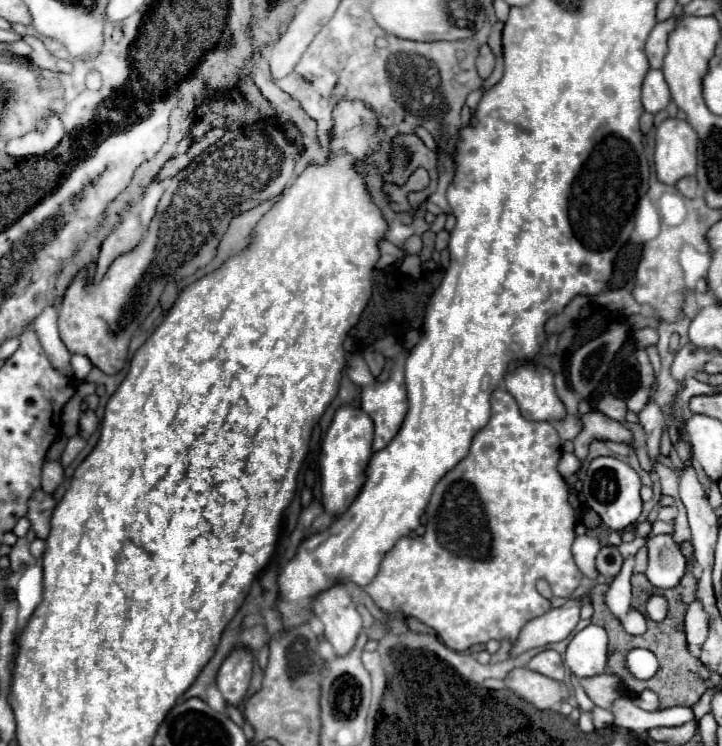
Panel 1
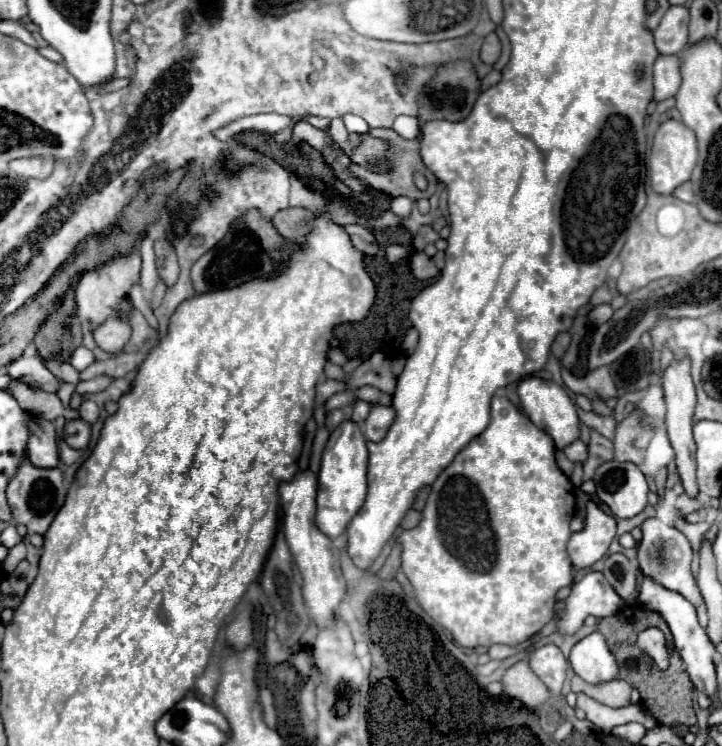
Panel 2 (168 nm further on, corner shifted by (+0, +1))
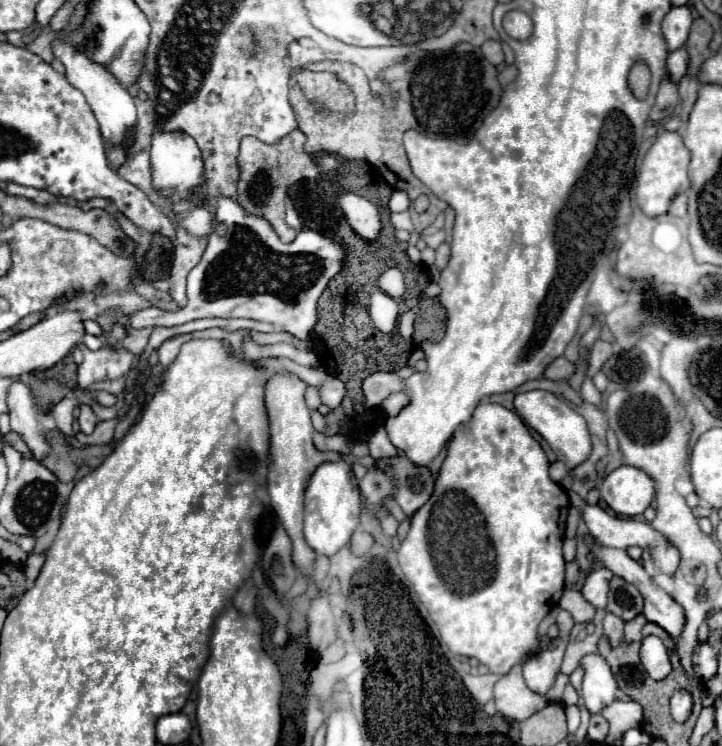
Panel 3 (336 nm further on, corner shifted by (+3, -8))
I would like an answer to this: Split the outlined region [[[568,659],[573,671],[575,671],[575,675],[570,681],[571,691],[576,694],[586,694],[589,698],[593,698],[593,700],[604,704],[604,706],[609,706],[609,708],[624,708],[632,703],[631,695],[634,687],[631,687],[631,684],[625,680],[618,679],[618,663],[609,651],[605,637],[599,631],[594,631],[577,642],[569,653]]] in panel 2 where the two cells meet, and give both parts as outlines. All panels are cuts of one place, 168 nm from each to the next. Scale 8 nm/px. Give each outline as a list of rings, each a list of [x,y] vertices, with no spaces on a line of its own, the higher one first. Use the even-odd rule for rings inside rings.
[[[599,631],[582,638],[569,653],[569,663],[587,684],[602,684],[618,679],[618,663]]]
[[[578,675],[571,678],[571,691],[576,694],[586,694],[604,706],[609,708],[624,708],[632,703],[631,695],[634,687],[625,680],[615,679],[602,684],[587,684]]]

